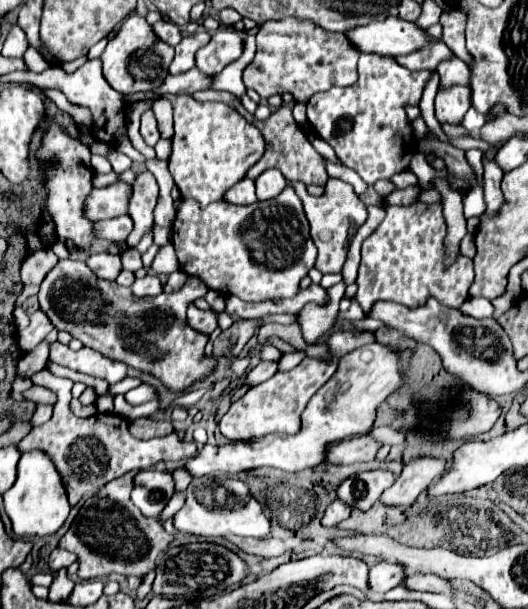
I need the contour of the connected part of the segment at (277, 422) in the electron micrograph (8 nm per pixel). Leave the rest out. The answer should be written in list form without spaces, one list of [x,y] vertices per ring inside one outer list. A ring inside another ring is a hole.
[[[373,332],[363,334],[337,334],[329,340],[329,350],[333,354],[333,362],[319,362],[313,358],[305,358],[299,366],[295,366],[289,372],[277,372],[267,382],[247,390],[237,402],[231,404],[229,412],[219,420],[219,430],[229,440],[247,440],[247,438],[261,438],[271,432],[281,434],[295,434],[299,432],[301,414],[309,402],[309,398],[321,388],[334,374],[339,362],[339,356],[349,352],[351,348],[363,346],[367,342],[373,342]]]

